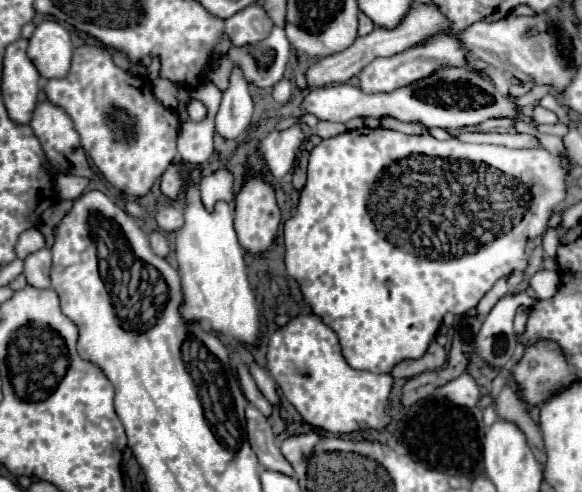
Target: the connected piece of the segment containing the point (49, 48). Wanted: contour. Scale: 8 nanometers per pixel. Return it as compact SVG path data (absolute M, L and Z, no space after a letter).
M53 20L41 22L29 38L27 54L45 80L67 76L73 54L69 32Z

